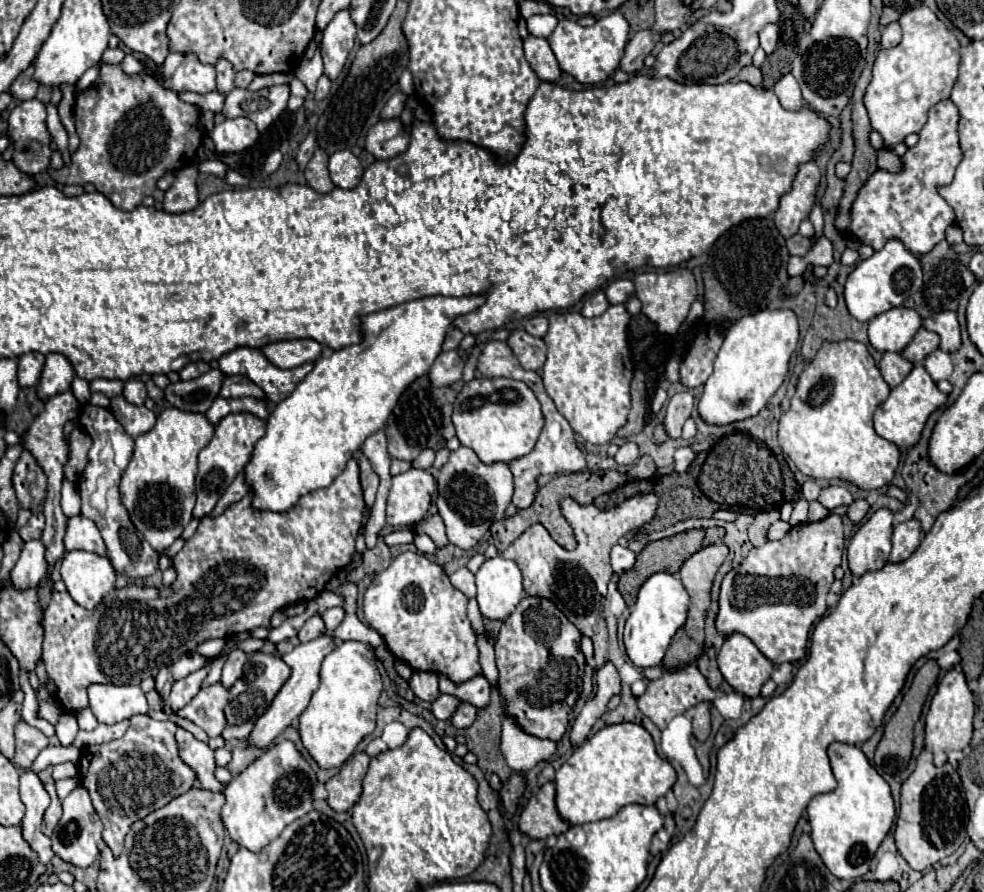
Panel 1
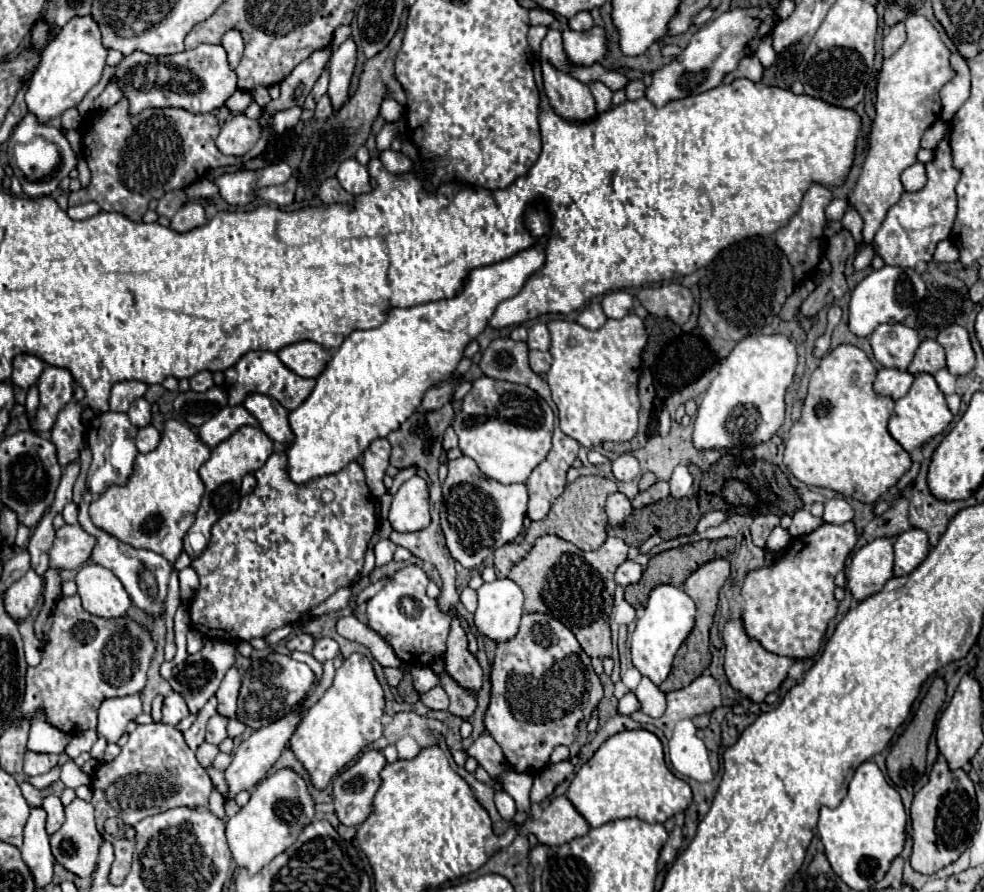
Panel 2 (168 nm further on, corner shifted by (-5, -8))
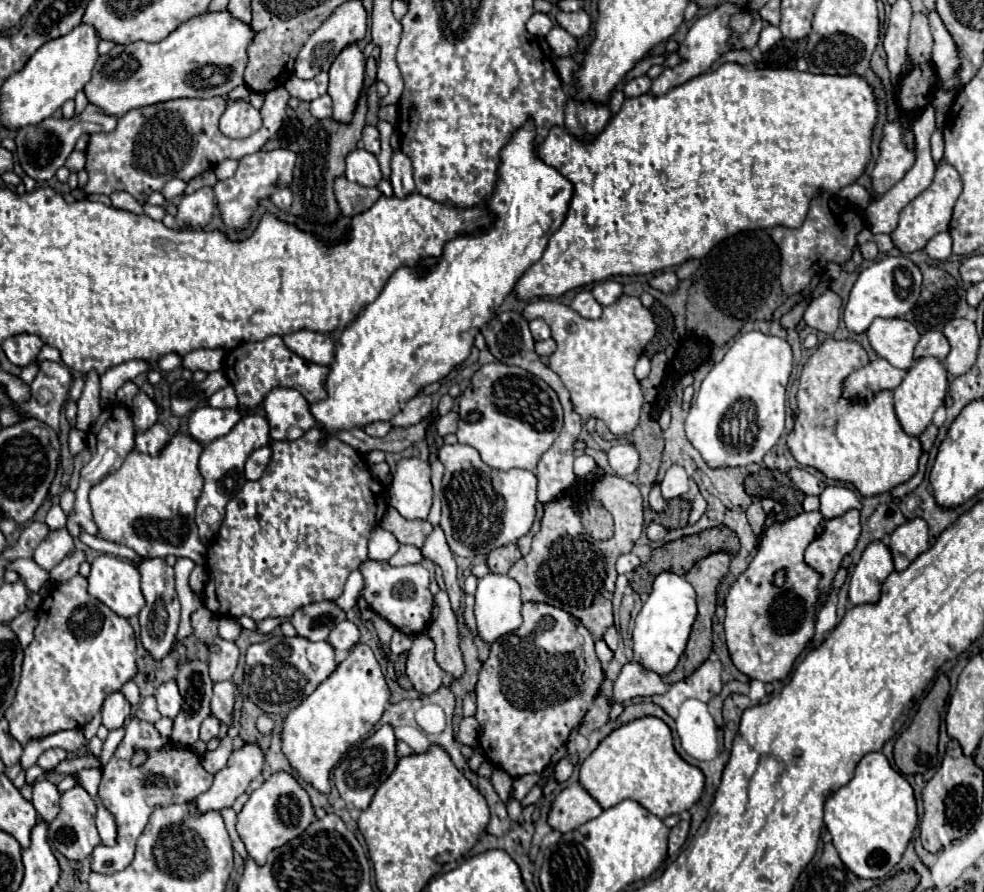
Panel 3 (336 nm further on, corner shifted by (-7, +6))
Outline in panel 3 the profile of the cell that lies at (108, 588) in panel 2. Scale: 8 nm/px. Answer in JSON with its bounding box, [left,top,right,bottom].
[89,554,145,618]

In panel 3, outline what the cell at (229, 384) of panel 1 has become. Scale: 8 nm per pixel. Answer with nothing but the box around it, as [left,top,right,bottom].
[263,388,317,440]

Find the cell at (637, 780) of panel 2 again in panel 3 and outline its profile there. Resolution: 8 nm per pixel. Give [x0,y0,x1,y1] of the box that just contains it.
[579,716,705,820]

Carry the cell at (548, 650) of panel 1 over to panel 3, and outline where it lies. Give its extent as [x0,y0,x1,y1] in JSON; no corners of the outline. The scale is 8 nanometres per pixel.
[475,602,605,778]

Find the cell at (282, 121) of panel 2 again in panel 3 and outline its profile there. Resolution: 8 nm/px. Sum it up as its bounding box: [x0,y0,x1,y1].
[83,86,289,204]

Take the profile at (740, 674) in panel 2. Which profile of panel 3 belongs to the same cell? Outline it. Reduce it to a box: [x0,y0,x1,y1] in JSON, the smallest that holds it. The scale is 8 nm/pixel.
[725,512,823,684]

